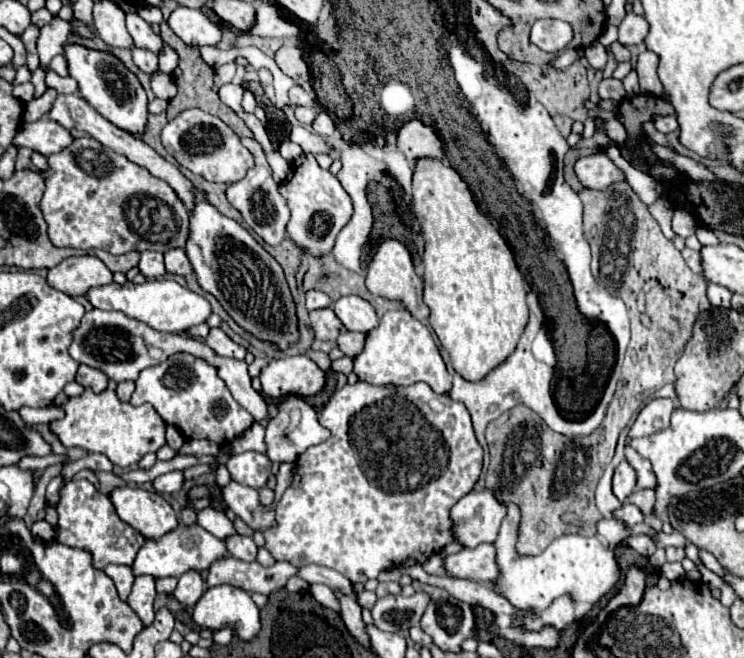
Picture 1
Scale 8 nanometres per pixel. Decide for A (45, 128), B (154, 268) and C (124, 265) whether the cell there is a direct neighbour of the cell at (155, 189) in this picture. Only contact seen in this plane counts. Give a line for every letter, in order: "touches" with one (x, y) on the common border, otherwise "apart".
A: touches (62, 149)
B: touches (153, 250)
C: touches (112, 253)

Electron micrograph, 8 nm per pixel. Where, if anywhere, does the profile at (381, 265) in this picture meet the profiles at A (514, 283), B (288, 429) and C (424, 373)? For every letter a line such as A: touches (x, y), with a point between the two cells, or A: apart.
A: touches (423, 300)
B: apart
C: touches (415, 318)

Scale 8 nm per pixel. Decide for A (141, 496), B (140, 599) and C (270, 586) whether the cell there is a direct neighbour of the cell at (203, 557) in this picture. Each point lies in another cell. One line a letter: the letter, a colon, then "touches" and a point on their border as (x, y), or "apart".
A: touches (164, 535)
B: touches (146, 574)
C: touches (215, 561)

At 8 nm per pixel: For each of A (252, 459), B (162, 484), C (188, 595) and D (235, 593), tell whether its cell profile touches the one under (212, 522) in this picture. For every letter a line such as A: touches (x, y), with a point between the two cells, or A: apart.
A: apart
B: apart
C: apart
D: apart

